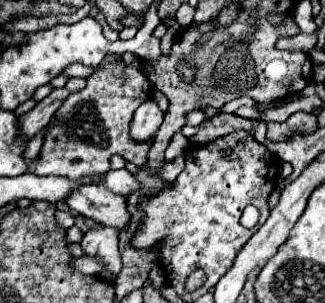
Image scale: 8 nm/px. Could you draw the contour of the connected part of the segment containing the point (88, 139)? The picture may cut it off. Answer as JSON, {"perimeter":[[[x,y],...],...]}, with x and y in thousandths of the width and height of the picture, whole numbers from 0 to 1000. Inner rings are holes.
{"perimeter":[[[415,195],[409,215],[385,215],[378,201],[329,215],[268,261],[262,294],[206,320],[194,353],[169,373],[175,399],[138,452],[108,578],[206,578],[212,591],[237,591],[243,578],[323,571],[335,564],[335,525],[348,512],[372,512],[415,545],[452,538],[471,465],[415,465],[397,446],[415,360],[471,307],[471,287],[428,234],[428,215],[440,215],[434,195]]]}

